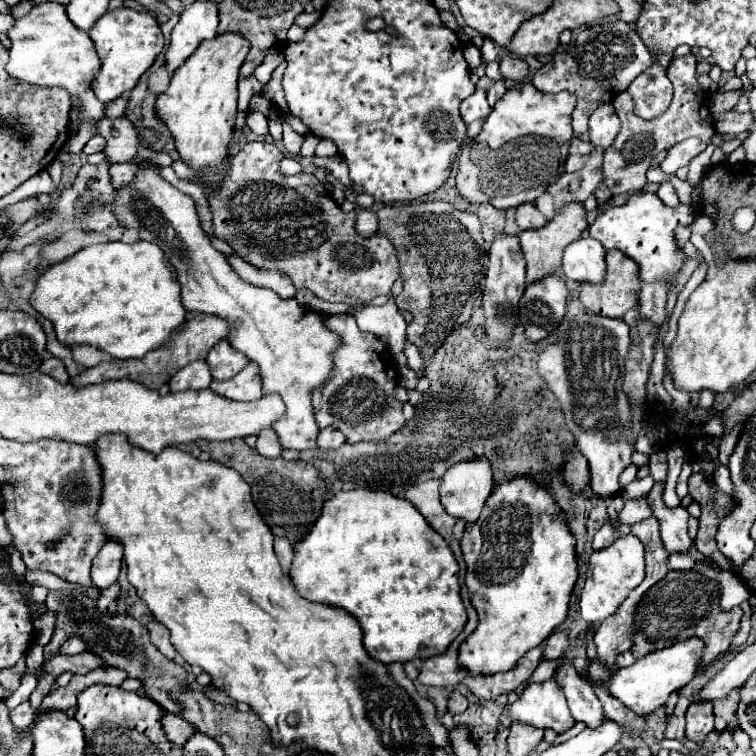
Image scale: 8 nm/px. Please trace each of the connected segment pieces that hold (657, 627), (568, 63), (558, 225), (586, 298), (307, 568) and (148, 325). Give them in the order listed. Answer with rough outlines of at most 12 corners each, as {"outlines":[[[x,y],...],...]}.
{"outlines":[[[669,571],[637,607],[633,655],[697,637],[703,668],[729,647],[723,611],[699,571]],[[617,17],[579,31],[579,63],[557,53],[531,77],[577,97],[573,135],[653,57]],[[581,203],[541,229],[521,231],[527,283],[555,275],[565,247],[587,229]],[[607,251],[607,279],[581,285],[591,313],[621,319],[637,305],[637,263]],[[339,491],[293,547],[301,597],[373,659],[443,655],[459,565],[411,503]],[[147,241],[89,245],[37,279],[59,343],[137,359],[187,317]]]}

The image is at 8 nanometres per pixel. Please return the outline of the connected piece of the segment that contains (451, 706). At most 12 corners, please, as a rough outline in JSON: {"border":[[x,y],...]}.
{"border":[[451,691],[447,711],[463,713],[469,705],[459,691]]}

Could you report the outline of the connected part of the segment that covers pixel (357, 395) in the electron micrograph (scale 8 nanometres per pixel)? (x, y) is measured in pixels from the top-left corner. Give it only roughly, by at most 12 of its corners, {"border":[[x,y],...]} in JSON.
{"border":[[351,315],[333,381],[313,391],[317,425],[347,443],[381,441],[405,425],[385,343]]}

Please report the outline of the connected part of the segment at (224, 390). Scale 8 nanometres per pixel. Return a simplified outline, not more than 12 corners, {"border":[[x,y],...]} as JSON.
{"border":[[255,363],[209,389],[233,401],[263,397]]}

